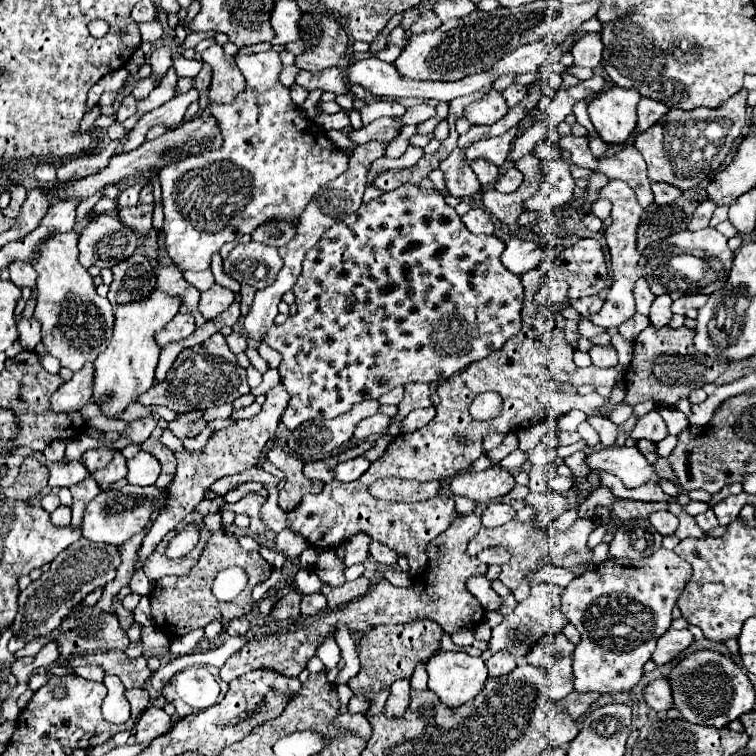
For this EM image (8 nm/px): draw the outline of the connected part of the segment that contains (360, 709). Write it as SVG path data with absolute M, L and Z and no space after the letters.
M354 696L348 704L348 713L356 714L361 713L364 714L370 707L370 703L359 696Z

